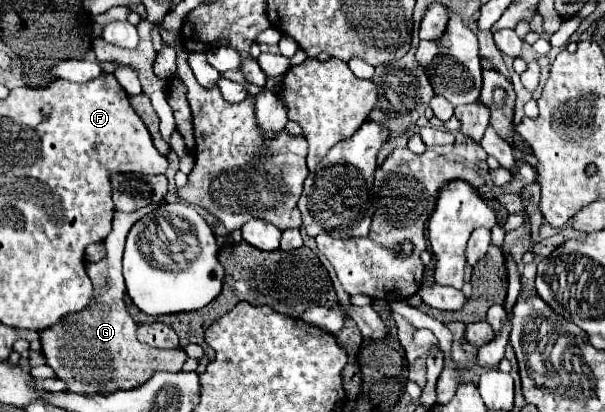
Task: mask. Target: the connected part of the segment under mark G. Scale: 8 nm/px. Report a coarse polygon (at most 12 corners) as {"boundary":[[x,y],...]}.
{"boundary":[[115,211],[107,255],[87,263],[89,309],[41,331],[67,393],[137,389],[181,371],[183,349],[137,339],[121,257],[135,221]]}

